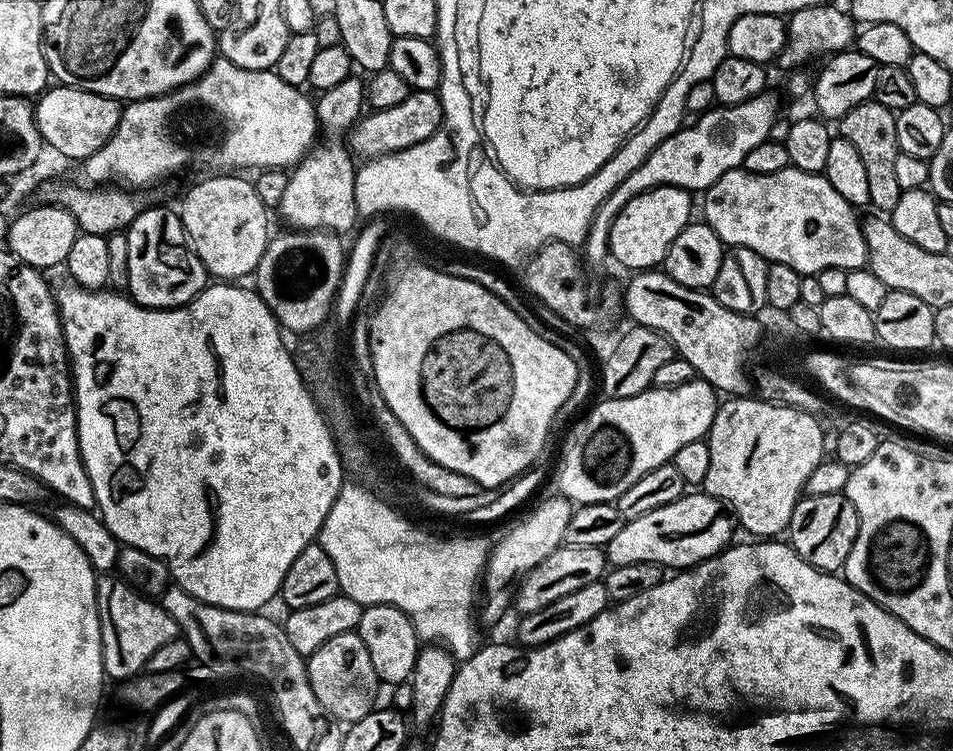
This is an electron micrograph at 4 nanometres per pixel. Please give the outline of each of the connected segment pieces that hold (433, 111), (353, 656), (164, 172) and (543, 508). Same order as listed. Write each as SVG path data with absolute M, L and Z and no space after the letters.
M412 90L409 91L406 102L401 102L399 106L381 112L369 111L357 120L350 133L350 148L360 158L384 156L387 152L401 152L403 148L409 148L430 138L430 134L439 130L443 120L444 111L436 92Z
M357 632L337 634L330 638L330 642L322 642L322 646L318 646L318 650L307 657L306 663L310 686L333 721L350 725L366 718L366 714L377 707L376 691L381 691L382 685L376 679L370 654Z
M216 58L197 80L161 96L131 101L121 111L120 121L111 138L94 155L82 161L83 179L92 186L108 186L115 182L140 190L136 188L156 184L174 175L179 168L212 168L208 170L216 174L244 170L240 168L288 170L312 151L317 136L316 105L311 95L308 97L297 85L282 82L275 70L246 70L242 66L234 66L234 62Z
M559 494L553 497L553 500L542 501L521 524L514 525L497 544L491 545L488 562L482 573L482 599L478 604L481 625L498 623L500 615L513 603L513 585L523 580L527 572L534 570L542 558L550 558L550 554L554 554L554 550L564 544L566 522L570 522L574 505Z

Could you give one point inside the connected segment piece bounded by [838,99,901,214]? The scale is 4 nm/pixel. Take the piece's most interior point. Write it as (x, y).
(870, 127)

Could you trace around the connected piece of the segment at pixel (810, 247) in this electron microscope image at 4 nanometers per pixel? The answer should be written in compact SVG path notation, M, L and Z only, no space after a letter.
M791 166L782 169L778 174L754 174L753 172L745 172L743 167L739 167L732 172L722 174L722 178L718 178L718 182L714 182L714 186L707 188L702 199L704 199L703 219L718 233L725 245L749 248L771 263L785 264L801 274L807 274L807 272L815 274L827 268L851 270L853 268L863 268L868 263L868 247L866 246L861 217L856 217L857 209L850 202L846 202L846 198L842 198L842 194L838 194L838 190L834 190L834 186L830 186L830 182L822 174L803 172Z

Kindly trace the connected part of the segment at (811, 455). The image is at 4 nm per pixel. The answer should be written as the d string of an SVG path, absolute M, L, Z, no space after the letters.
M728 398L714 414L706 439L710 450L710 470L706 470L702 488L707 495L727 506L737 525L740 524L752 538L776 538L785 531L794 514L794 506L804 492L804 483L825 459L822 438L825 429L815 416L802 410L771 404L759 398Z

